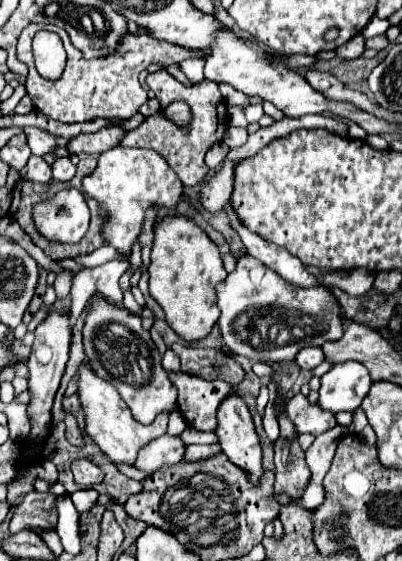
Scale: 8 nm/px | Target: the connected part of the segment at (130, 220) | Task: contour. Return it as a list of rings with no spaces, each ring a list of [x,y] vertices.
[[[114,146],[106,152],[102,152],[98,156],[98,166],[94,168],[92,174],[84,176],[82,180],[82,190],[86,196],[94,198],[100,206],[100,210],[104,210],[104,218],[102,218],[102,238],[106,246],[114,246],[120,254],[122,260],[130,260],[130,250],[132,244],[136,242],[138,234],[140,234],[140,226],[144,220],[144,212],[150,204],[156,206],[176,206],[176,202],[182,196],[182,182],[178,182],[178,176],[174,174],[174,170],[170,170],[170,166],[166,164],[166,160],[162,156],[158,156],[158,152],[154,150],[146,150],[146,148],[122,148],[122,146]]]

